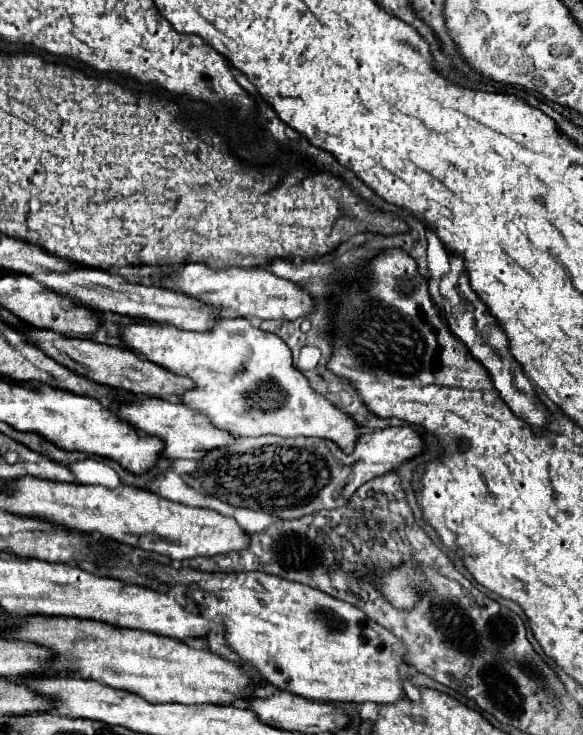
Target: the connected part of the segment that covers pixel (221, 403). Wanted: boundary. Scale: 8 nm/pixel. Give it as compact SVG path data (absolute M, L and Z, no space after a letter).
M238 317L236 325L232 319L216 319L212 329L208 331L180 331L172 325L160 325L154 321L134 321L120 327L120 335L124 343L142 355L144 359L166 367L168 371L176 375L190 377L194 381L192 389L186 389L180 395L180 401L186 407L192 407L198 413L204 413L212 425L218 425L218 429L224 429L228 433L234 433L234 437L258 437L258 435L280 435L280 437L322 437L336 441L346 453L354 449L354 443L358 439L356 423L338 407L334 407L328 399L312 391L308 379L294 367L292 353L288 345L274 333L262 331L254 327L248 319Z

